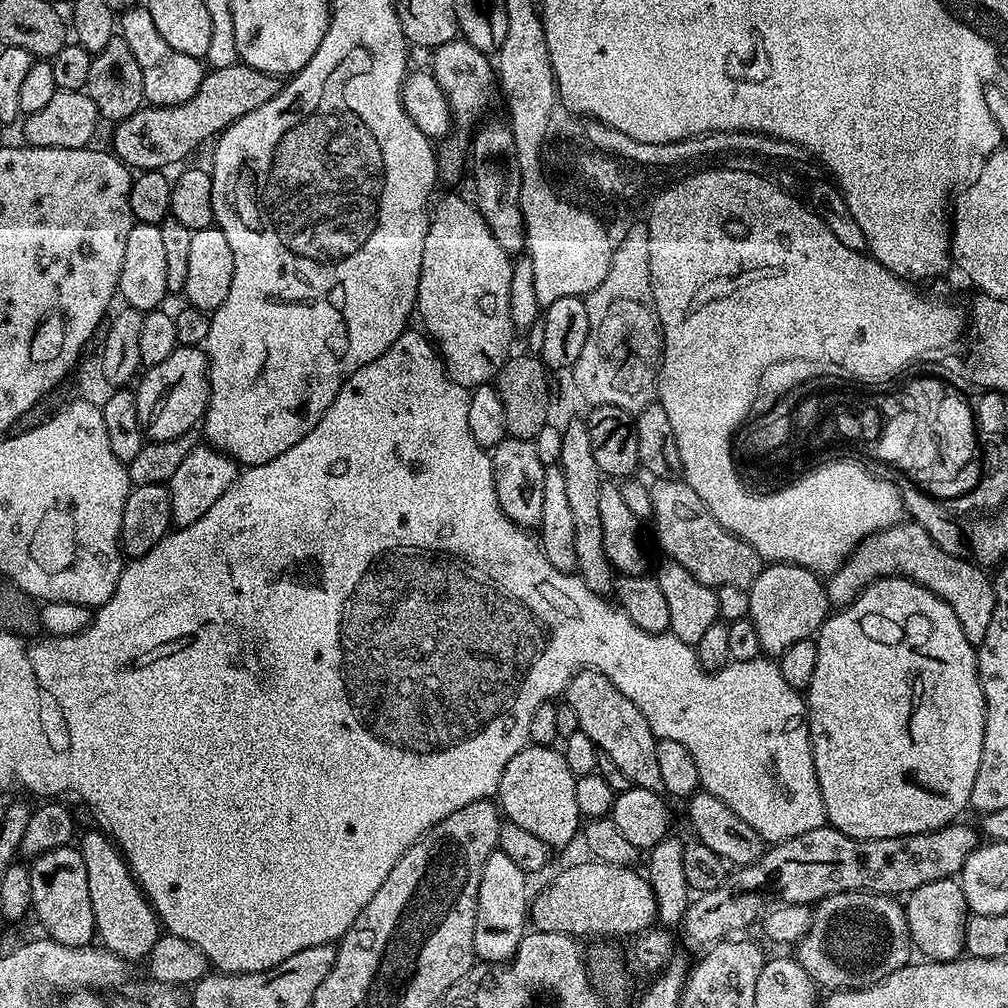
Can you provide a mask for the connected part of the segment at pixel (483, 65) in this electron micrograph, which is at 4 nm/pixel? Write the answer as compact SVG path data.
M463 38L438 46L431 56L431 74L446 94L453 121L459 127L461 124L462 127L471 129L481 119L479 116L487 110L488 103L492 100L492 91L495 93L498 88L498 76L494 71L493 61L485 53L470 46L470 42Z

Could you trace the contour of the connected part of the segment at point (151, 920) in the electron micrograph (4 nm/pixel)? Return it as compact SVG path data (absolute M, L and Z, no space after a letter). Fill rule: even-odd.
M103 831L88 832L78 840L78 847L82 854L82 862L86 862L86 878L90 881L90 906L94 906L94 922L96 923L96 935L99 943L108 951L113 952L125 962L131 960L143 961L150 954L156 939L162 935L162 925L152 907L148 897L140 890L132 869L128 867L128 861L124 859L123 852Z

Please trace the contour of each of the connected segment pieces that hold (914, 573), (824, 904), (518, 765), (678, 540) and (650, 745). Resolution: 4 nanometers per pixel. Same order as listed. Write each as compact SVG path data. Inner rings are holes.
M902 520L865 538L829 575L825 588L829 605L841 608L852 602L874 581L886 576L905 576L942 598L954 610L966 640L979 646L996 609L995 585L984 572L985 569L977 563L942 550L916 521Z
M839 892L816 901L811 911L812 921L804 937L795 945L794 959L804 967L806 974L810 974L812 983L821 989L869 988L904 967L909 963L911 956L908 955L913 955L912 936L908 932L904 904L899 899L877 892Z
M529 743L522 750L518 750L518 754L514 754L510 762L506 762L506 770L502 770L498 807L511 823L522 826L522 830L530 830L530 834L546 842L549 849L564 848L575 836L577 839L582 828L582 817L574 795L576 777L570 766L566 766L566 758L559 747Z
M683 479L656 480L651 485L653 512L651 519L656 522L656 540L660 543L663 555L686 566L698 582L707 588L722 586L751 588L762 567L760 556L742 538L727 532L708 513L708 508Z
M582 668L573 676L572 681L562 693L563 699L574 710L578 718L580 731L596 744L597 749L622 774L626 774L629 785L633 788L645 788L651 792L663 793L662 774L658 771L658 750L656 736L650 730L650 722L642 718L642 710L595 668Z

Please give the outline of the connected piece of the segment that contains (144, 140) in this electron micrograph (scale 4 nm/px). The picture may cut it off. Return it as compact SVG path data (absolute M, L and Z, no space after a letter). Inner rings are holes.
M237 62L230 66L211 69L205 73L202 85L195 91L194 97L187 99L186 102L179 103L178 106L166 107L147 105L132 114L130 118L119 121L113 127L115 130L112 134L111 149L131 169L153 171L167 168L166 166L190 155L192 150L208 138L210 140L218 136L238 118L244 117L251 110L256 110L259 106L270 102L270 99L280 92L281 87L282 82L279 77L270 75L266 71L256 70L249 64Z

